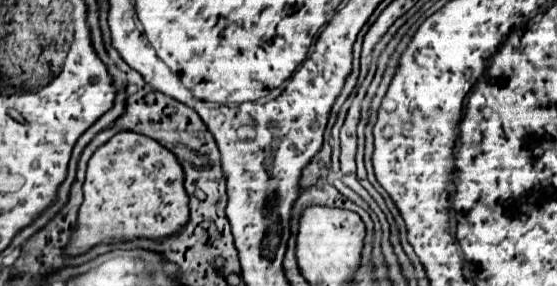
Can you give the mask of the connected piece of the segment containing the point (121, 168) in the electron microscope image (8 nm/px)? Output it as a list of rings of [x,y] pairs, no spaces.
[[[119,133],[99,147],[89,165],[83,185],[85,201],[71,241],[65,245],[67,257],[77,257],[101,243],[121,243],[131,239],[155,239],[177,235],[189,221],[189,195],[183,187],[183,169],[163,145],[135,133]]]

